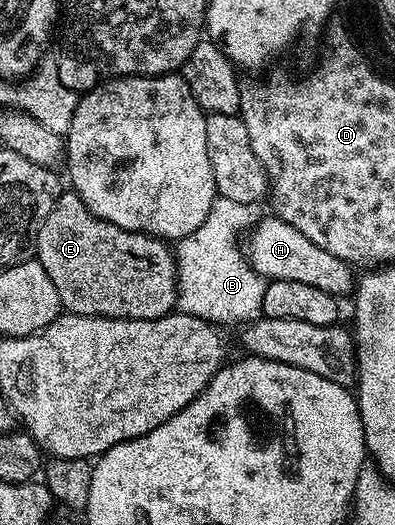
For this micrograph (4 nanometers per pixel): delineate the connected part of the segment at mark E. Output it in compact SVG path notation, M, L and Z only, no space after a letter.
M73 190L63 191L56 206L52 206L52 214L48 214L44 226L40 226L38 231L37 248L36 259L42 263L44 270L48 270L48 278L52 278L52 286L56 286L56 294L60 294L60 302L67 313L76 316L107 316L113 320L155 320L161 316L169 316L171 312L175 311L178 302L178 261L171 245L165 240L158 239L157 236L149 236L143 232L129 232L112 222L101 220L99 216L93 216L88 210L88 206L84 206L84 202Z

